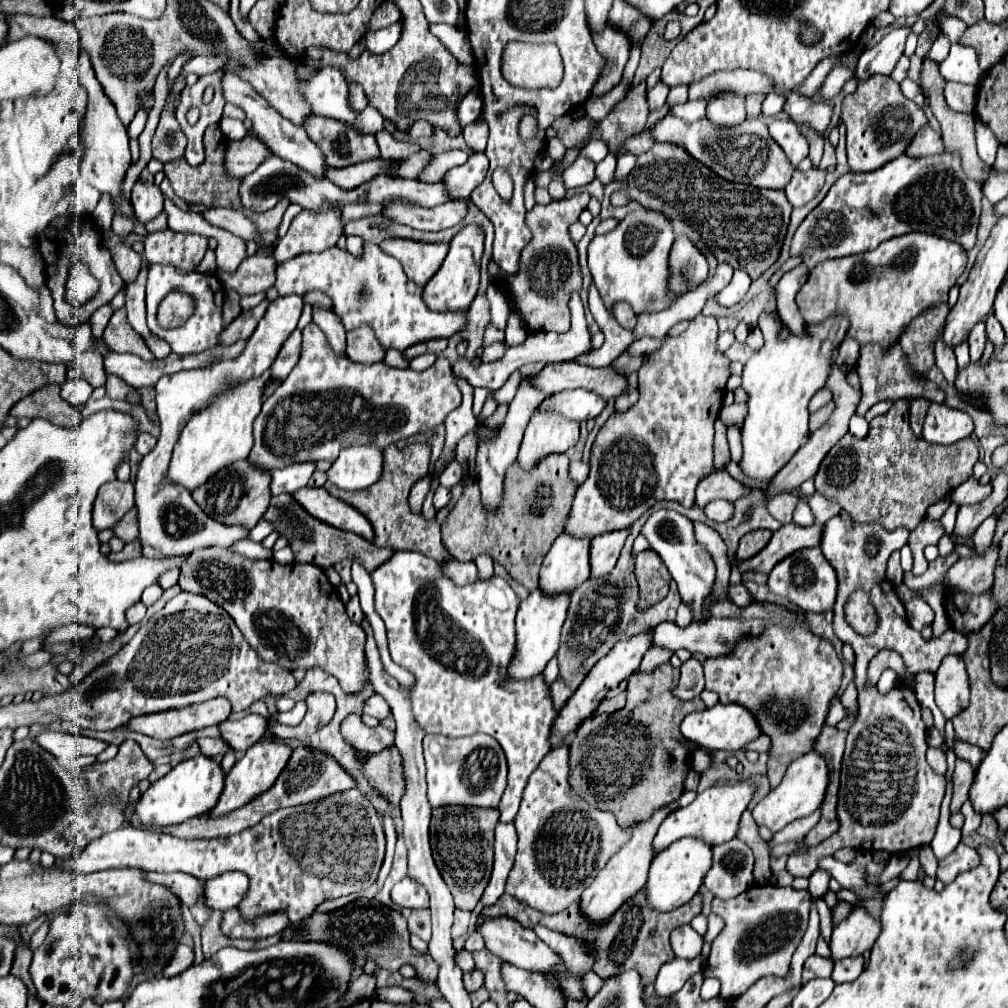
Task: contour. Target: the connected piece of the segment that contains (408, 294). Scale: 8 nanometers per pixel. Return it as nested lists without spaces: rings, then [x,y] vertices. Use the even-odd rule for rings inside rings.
[[[365,242],[363,258],[357,260],[341,248],[299,254],[277,266],[275,288],[279,296],[321,290],[333,300],[333,312],[343,320],[345,330],[369,324],[383,348],[405,350],[433,338],[451,338],[467,326],[467,312],[431,312],[423,302],[423,288],[409,282],[401,264],[385,254],[377,244]]]

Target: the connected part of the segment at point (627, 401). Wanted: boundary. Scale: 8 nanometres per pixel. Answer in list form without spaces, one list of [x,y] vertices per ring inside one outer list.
[[[637,392],[619,396],[619,398],[615,400],[615,412],[625,412],[625,410],[629,410],[637,400],[639,400],[639,394],[637,394]]]

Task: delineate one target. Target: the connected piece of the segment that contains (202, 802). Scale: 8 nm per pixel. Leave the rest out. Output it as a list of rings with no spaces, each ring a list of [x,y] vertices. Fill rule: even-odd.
[[[197,756],[191,760],[185,760],[177,764],[167,776],[157,780],[137,802],[137,812],[133,816],[133,824],[139,826],[173,826],[181,824],[185,820],[197,818],[201,814],[207,814],[215,802],[219,800],[219,794],[223,792],[225,774],[217,762],[213,762],[207,756]]]

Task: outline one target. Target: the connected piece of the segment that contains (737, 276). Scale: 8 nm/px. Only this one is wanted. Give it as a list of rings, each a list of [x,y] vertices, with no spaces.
[[[735,270],[731,284],[725,290],[721,290],[721,294],[715,300],[721,306],[731,306],[735,302],[741,302],[745,298],[745,294],[749,292],[749,286],[751,286],[751,278],[745,276],[743,270]]]

